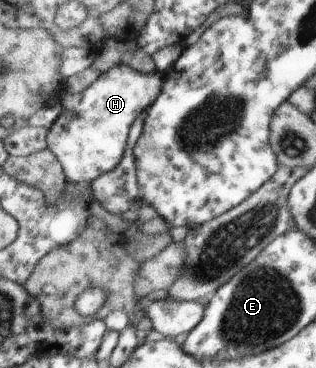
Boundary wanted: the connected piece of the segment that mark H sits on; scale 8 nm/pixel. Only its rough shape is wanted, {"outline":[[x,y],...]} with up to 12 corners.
{"outline":[[118,64],[61,97],[47,149],[89,185],[123,159],[163,71]]}

